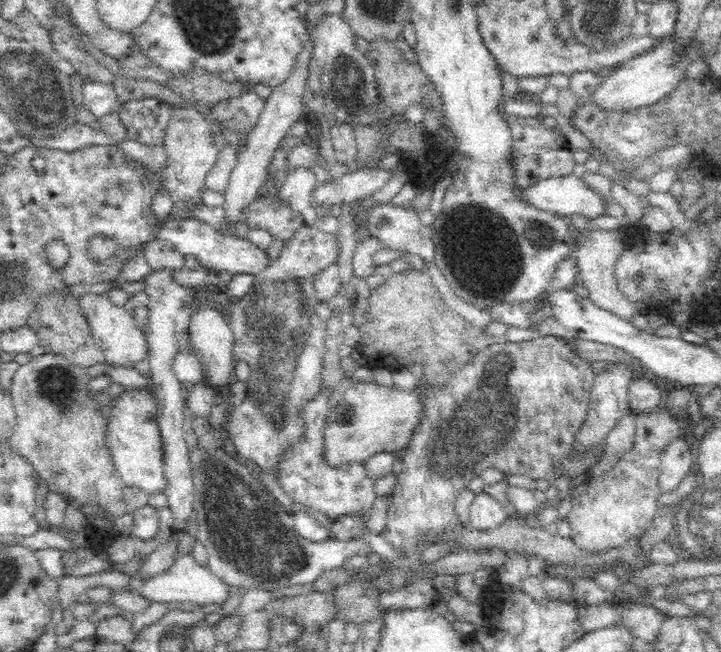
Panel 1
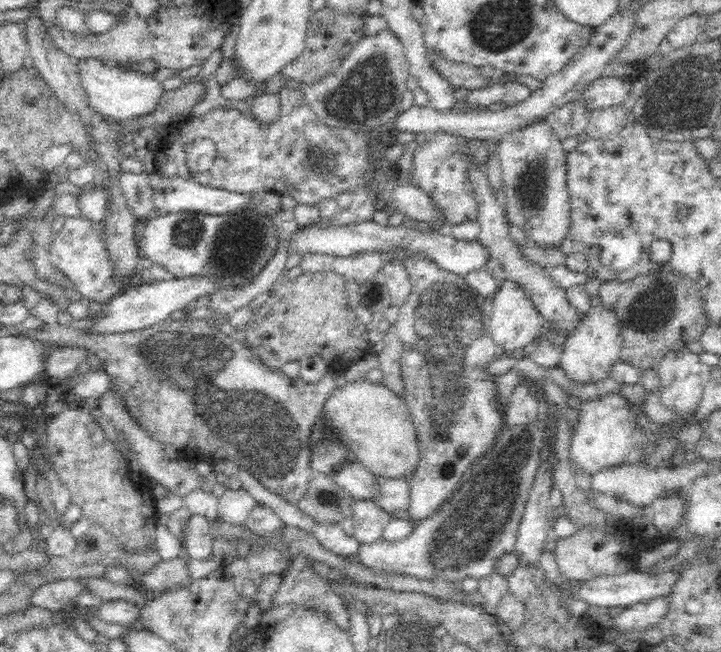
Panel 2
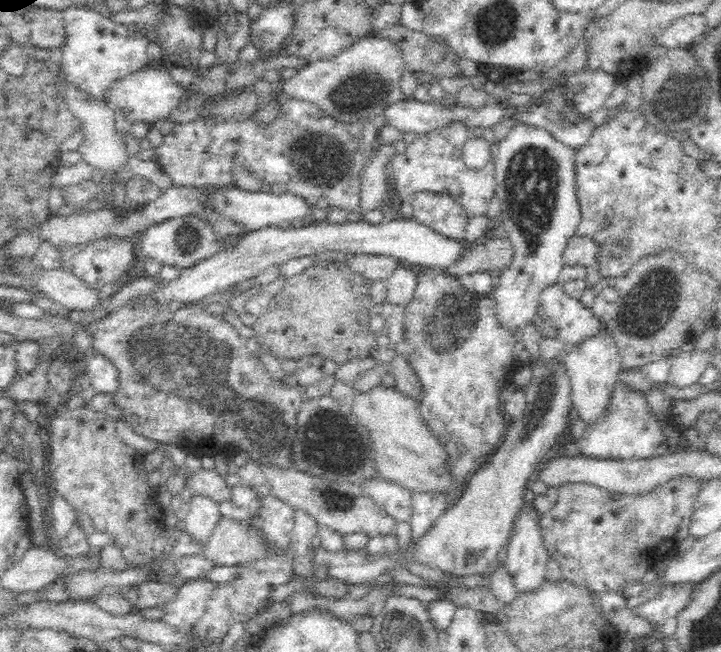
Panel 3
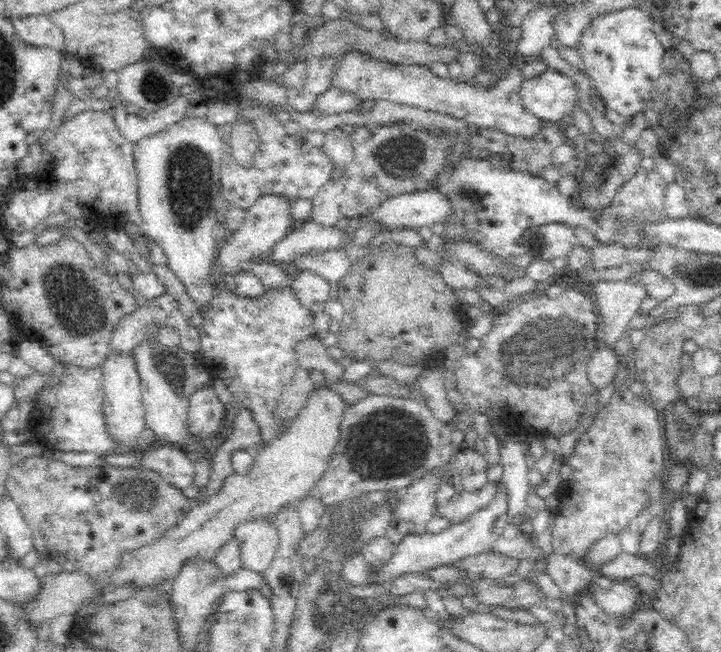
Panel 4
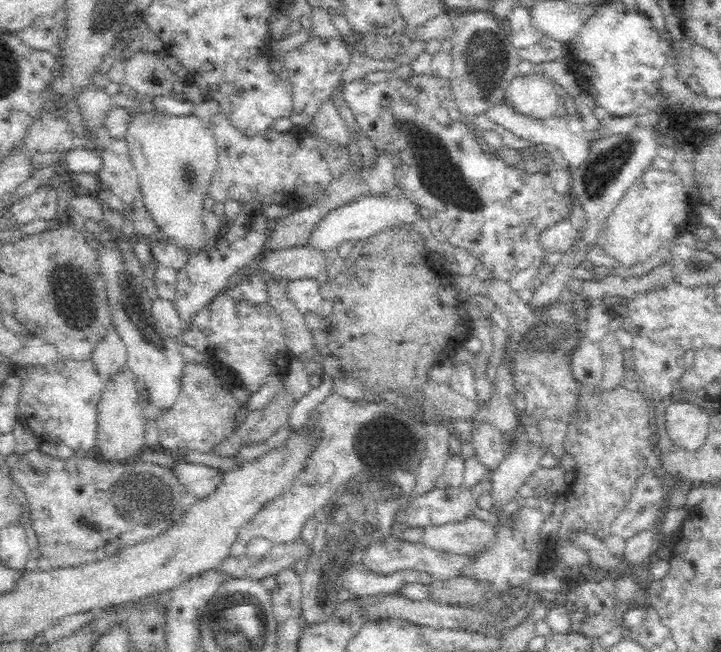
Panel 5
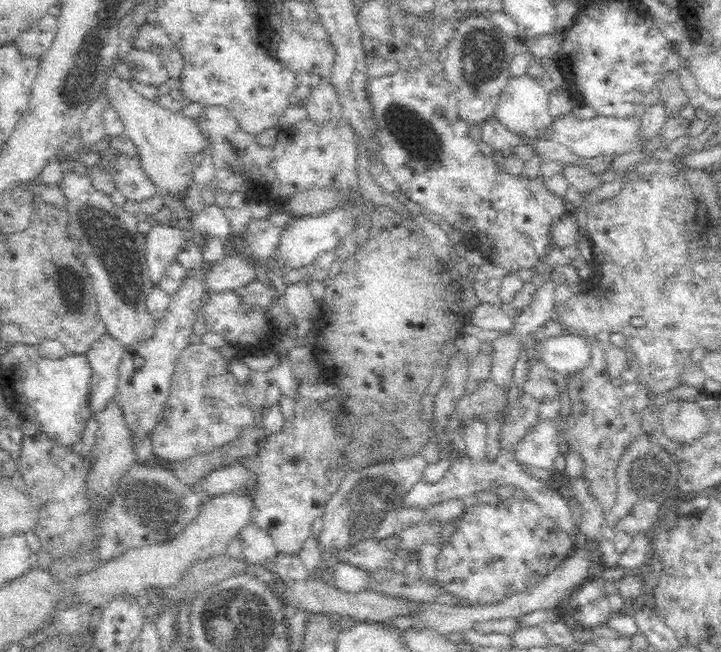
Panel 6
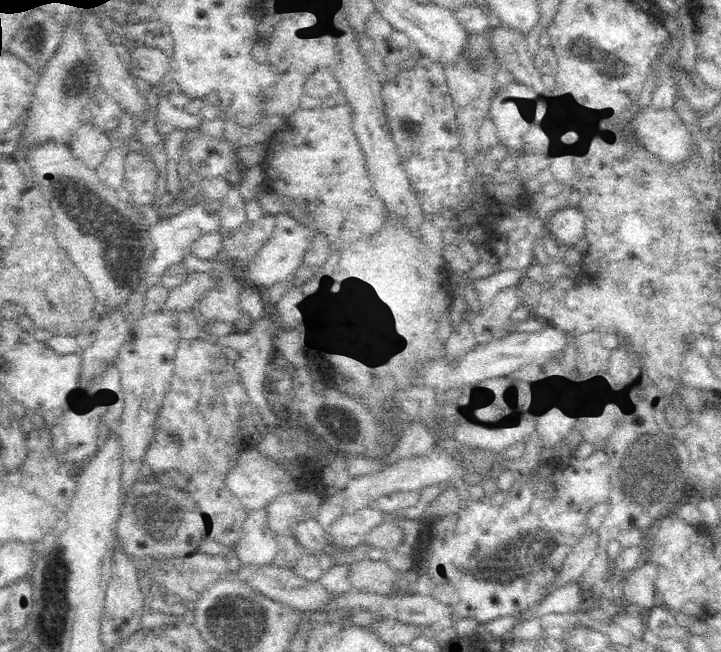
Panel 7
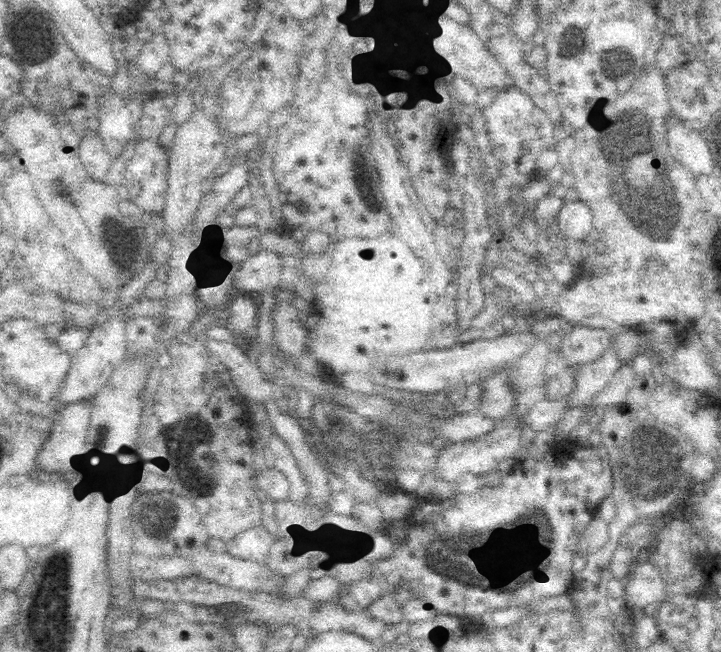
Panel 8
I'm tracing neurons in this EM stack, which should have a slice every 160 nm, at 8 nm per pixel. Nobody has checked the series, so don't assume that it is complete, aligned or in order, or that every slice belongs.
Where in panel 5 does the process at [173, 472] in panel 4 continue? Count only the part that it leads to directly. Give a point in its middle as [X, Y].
[203, 481]

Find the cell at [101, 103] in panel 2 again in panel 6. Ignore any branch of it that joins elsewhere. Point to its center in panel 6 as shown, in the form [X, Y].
[523, 108]

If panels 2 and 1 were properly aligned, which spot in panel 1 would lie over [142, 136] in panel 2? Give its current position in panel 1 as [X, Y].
[578, 136]

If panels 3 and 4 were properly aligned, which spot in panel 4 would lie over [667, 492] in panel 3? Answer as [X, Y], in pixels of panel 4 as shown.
[53, 492]

